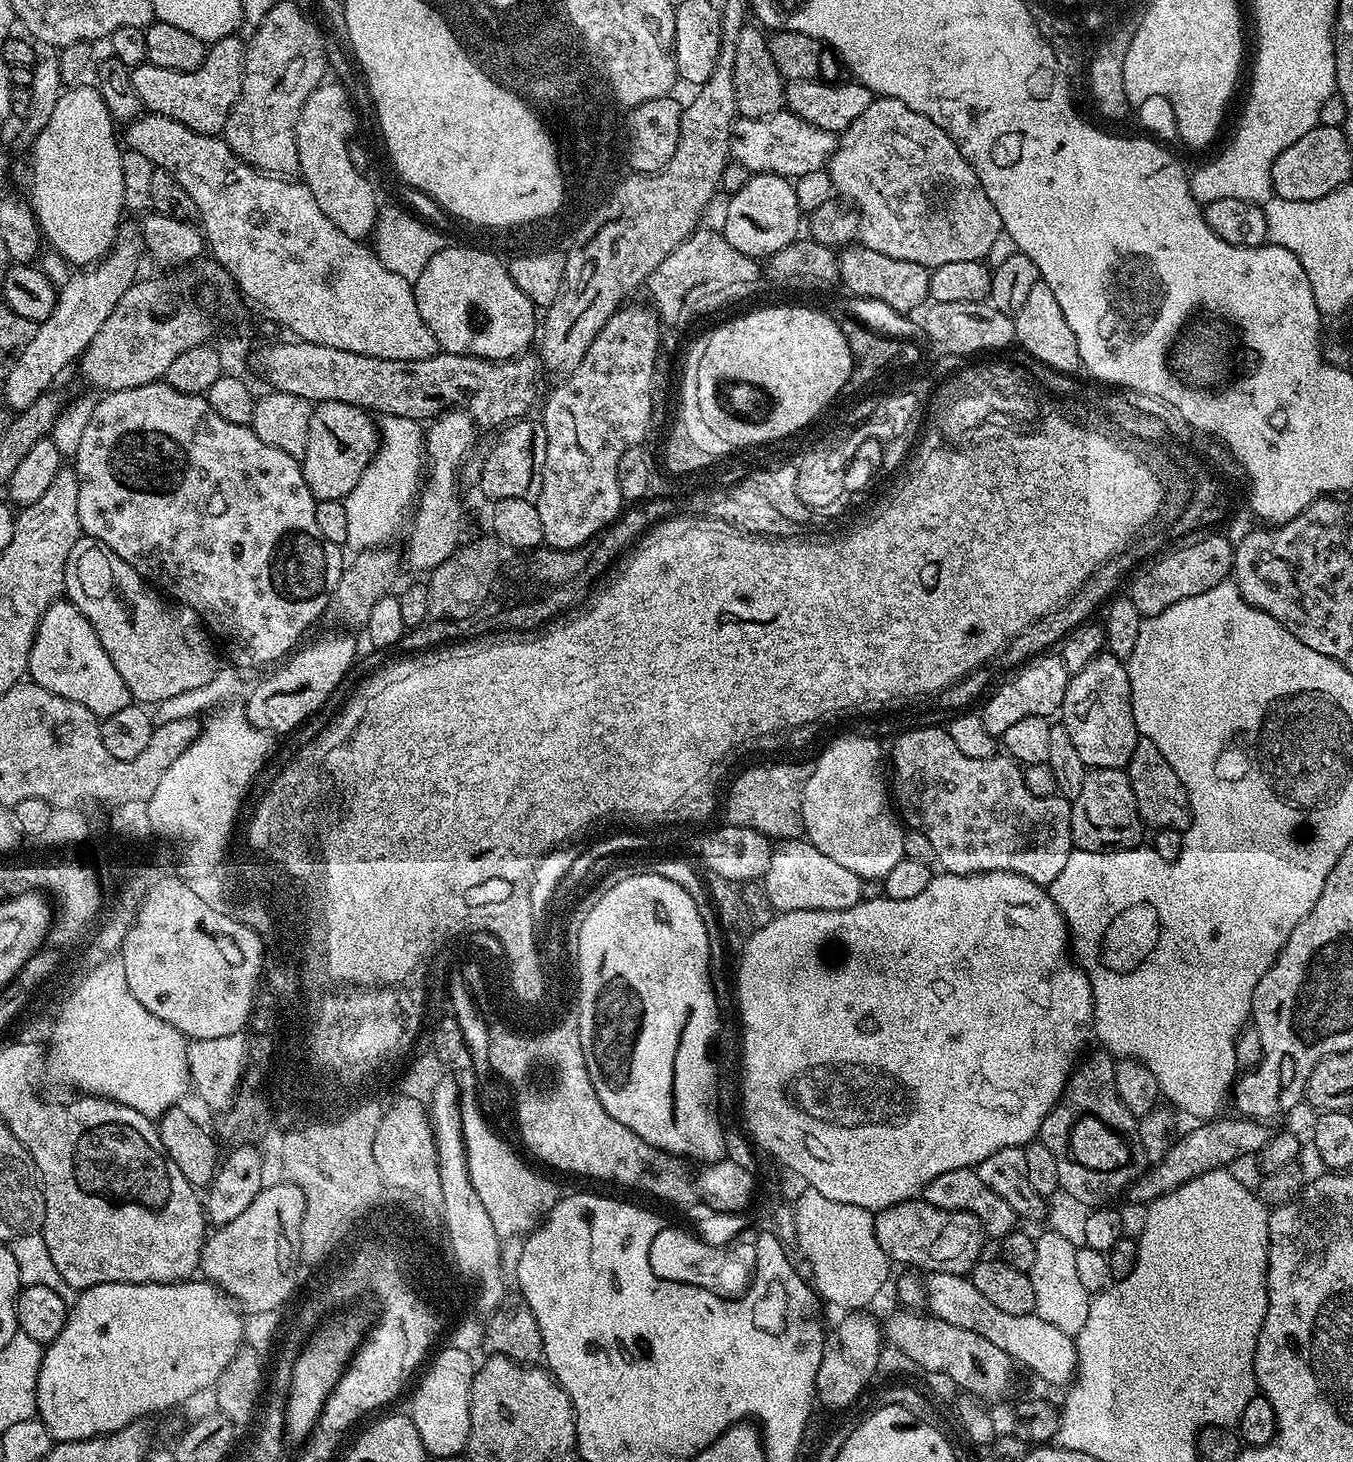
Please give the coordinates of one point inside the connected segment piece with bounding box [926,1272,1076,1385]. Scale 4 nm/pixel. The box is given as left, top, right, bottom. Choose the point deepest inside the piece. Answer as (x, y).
(1048, 1352)

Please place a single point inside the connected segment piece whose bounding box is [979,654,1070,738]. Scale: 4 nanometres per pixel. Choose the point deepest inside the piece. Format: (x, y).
(1039, 689)

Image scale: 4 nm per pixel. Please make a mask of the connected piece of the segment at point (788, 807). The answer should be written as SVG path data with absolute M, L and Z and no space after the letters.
M793 762L785 767L748 772L748 775L732 789L728 812L732 820L735 820L735 825L753 828L776 842L801 839L805 835L802 798L809 771L807 763L804 765Z

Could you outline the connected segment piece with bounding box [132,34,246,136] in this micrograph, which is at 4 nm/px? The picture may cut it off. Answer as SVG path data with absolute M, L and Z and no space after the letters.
M233 34L215 41L208 49L208 57L193 72L162 70L147 62L132 69L134 94L151 115L165 116L174 122L182 122L190 130L207 136L220 136L232 113L232 107L240 99L244 81L245 41Z

